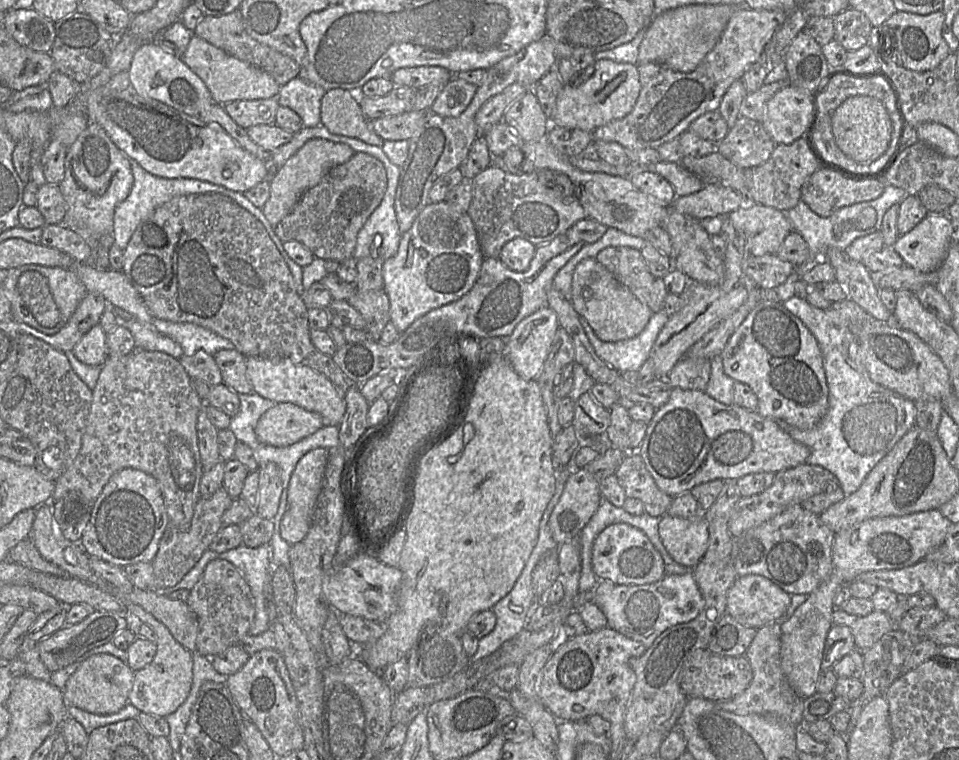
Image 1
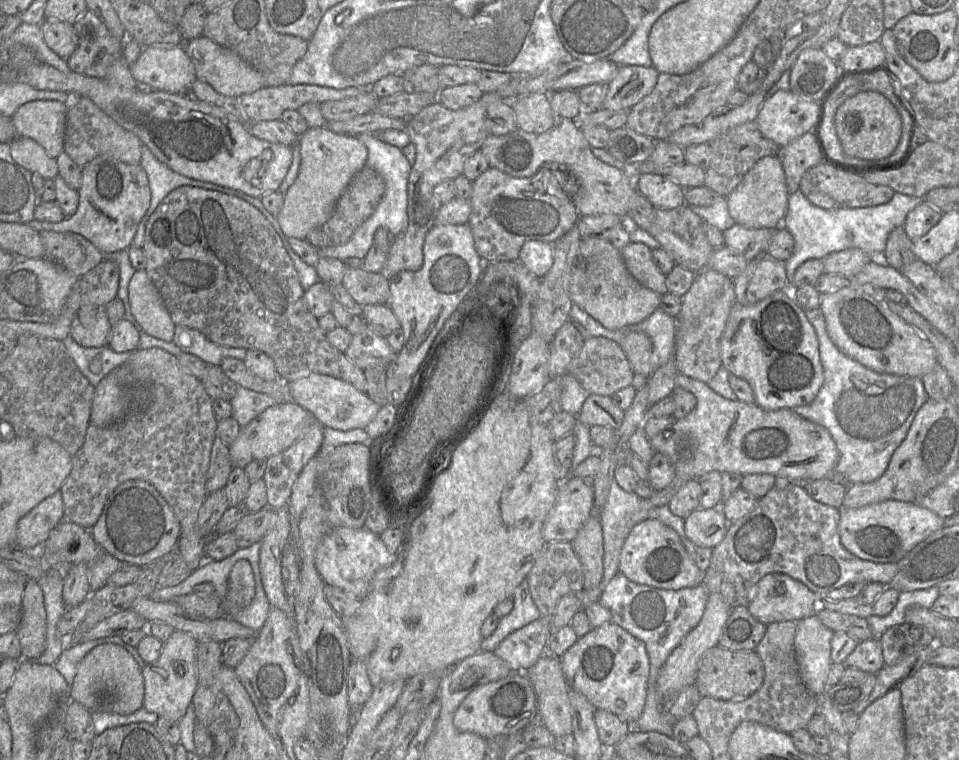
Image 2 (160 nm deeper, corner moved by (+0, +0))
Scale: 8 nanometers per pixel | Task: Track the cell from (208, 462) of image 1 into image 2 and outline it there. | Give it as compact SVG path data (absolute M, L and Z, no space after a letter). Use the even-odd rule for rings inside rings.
M216 437L210 455L209 468L206 473L206 490L212 493L225 488L233 464L230 459L229 450L219 437Z

